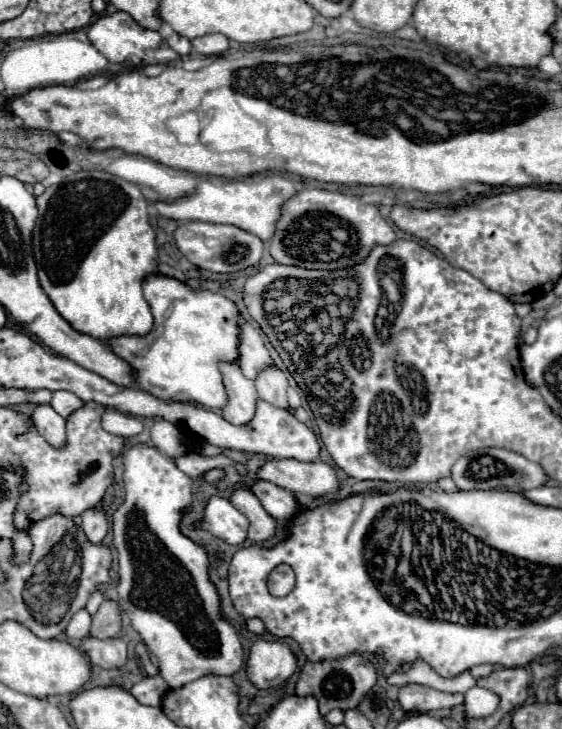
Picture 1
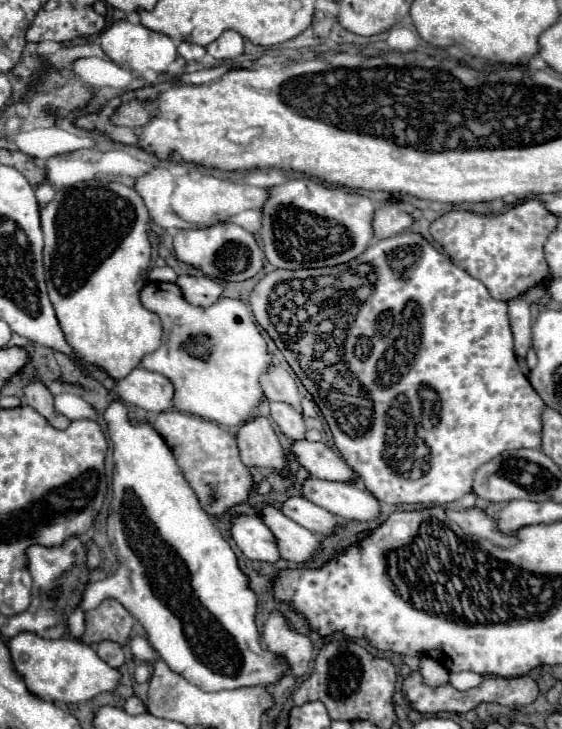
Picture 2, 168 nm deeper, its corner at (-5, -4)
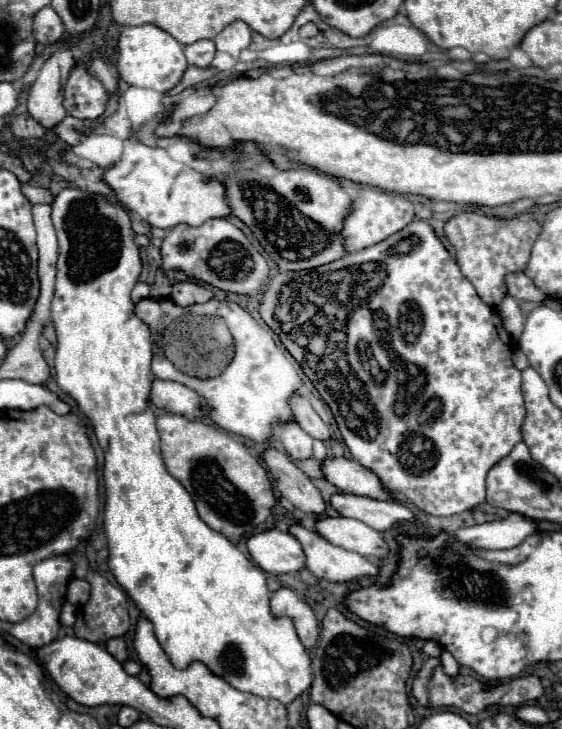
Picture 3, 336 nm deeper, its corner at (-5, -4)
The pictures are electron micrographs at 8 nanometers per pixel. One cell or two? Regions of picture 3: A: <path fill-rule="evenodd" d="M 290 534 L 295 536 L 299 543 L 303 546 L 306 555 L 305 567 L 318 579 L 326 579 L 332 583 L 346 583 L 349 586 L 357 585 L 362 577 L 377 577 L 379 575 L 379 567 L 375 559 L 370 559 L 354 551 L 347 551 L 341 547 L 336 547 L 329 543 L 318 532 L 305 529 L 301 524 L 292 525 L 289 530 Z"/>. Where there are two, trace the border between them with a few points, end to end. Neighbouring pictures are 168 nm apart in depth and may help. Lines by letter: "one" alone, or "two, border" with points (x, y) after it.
A: one

